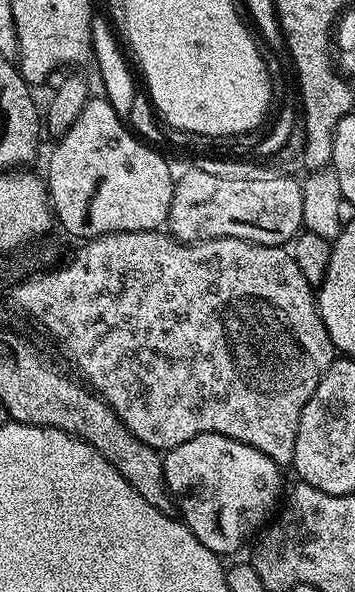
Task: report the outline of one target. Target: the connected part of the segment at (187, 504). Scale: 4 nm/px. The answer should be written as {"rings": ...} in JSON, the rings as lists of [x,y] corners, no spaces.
{"rings":[[[213,432],[198,434],[182,442],[177,448],[167,449],[164,456],[164,477],[173,494],[178,512],[180,508],[179,515],[198,538],[198,542],[202,542],[202,546],[206,546],[221,558],[227,558],[231,552],[238,551],[243,546],[244,539],[255,528],[263,529],[269,517],[277,511],[282,500],[280,472],[281,465],[276,464],[266,454],[254,450],[254,446]]]}

